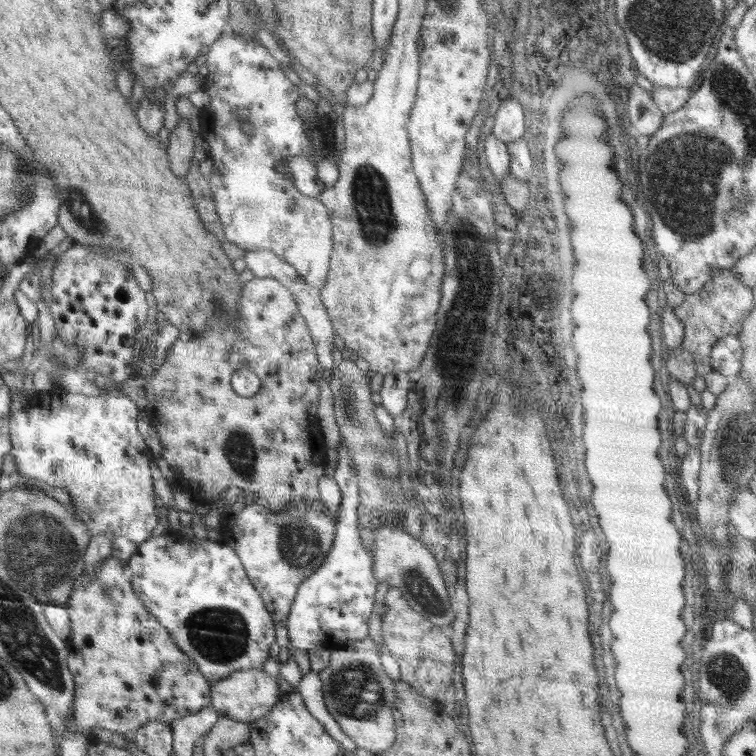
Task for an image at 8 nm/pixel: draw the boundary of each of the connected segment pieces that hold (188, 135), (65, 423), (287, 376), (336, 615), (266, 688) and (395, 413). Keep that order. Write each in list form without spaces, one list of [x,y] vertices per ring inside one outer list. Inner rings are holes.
[[[180,119],[177,127],[169,134],[167,159],[170,170],[180,178],[185,178],[194,161],[194,138],[190,123],[185,119]]]
[[[105,388],[104,394],[101,396],[88,396],[79,393],[67,393],[64,390],[51,389],[46,392],[40,391],[32,395],[32,398],[27,408],[18,409],[14,411],[13,417],[10,418],[10,438],[13,438],[13,449],[11,450],[12,458],[14,459],[16,468],[22,476],[22,483],[29,480],[30,485],[34,487],[33,483],[44,482],[48,486],[66,488],[71,496],[71,502],[75,506],[76,517],[85,523],[86,528],[91,532],[92,536],[98,536],[109,532],[111,536],[111,556],[119,558],[127,563],[130,557],[138,550],[140,546],[148,537],[151,536],[153,528],[158,524],[160,515],[156,513],[156,497],[152,485],[152,475],[150,475],[150,461],[155,454],[146,446],[143,436],[137,427],[137,416],[139,415],[136,404],[122,391],[117,388]]]
[[[267,277],[262,279],[250,280],[245,283],[240,300],[239,300],[239,321],[237,325],[227,325],[226,323],[217,323],[210,321],[200,338],[191,338],[186,348],[182,348],[182,344],[173,344],[164,358],[162,365],[155,370],[155,373],[149,377],[145,384],[145,391],[148,400],[146,412],[152,418],[152,424],[157,430],[160,451],[159,456],[169,464],[174,473],[178,474],[182,480],[186,480],[190,486],[188,491],[192,495],[193,501],[198,504],[204,504],[208,501],[219,499],[228,487],[236,485],[244,490],[249,489],[255,494],[257,500],[262,506],[269,508],[271,511],[281,511],[287,509],[294,500],[314,501],[319,498],[318,483],[320,478],[324,476],[325,465],[314,460],[314,452],[316,452],[316,438],[318,438],[319,422],[317,420],[316,410],[318,408],[317,398],[320,398],[320,387],[318,382],[319,363],[317,362],[317,352],[313,338],[309,333],[306,321],[298,310],[296,301],[293,299],[292,293],[284,287],[278,280]],[[247,368],[252,370],[254,374],[258,374],[261,380],[260,390],[254,397],[244,397],[237,395],[231,385],[231,376],[233,371]]]
[[[342,441],[336,452],[338,467],[333,477],[341,490],[342,500],[336,518],[335,537],[320,568],[298,587],[286,624],[289,651],[296,648],[304,651],[318,648],[333,650],[334,646],[340,648],[348,642],[369,636],[369,618],[375,608],[375,594],[379,584],[374,578],[371,556],[359,537],[357,470],[351,461],[350,450],[342,445]]]
[[[250,668],[233,672],[224,680],[212,684],[210,703],[220,716],[250,724],[270,713],[280,700],[278,692],[278,678],[273,678],[263,669]]]
[[[389,372],[383,376],[379,392],[381,405],[394,419],[399,420],[407,405],[407,394],[411,383],[406,372]]]

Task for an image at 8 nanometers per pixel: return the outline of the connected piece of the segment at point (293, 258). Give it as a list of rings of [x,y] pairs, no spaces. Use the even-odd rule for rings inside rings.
[[[225,33],[209,46],[206,56],[209,74],[204,90],[210,96],[208,114],[214,116],[210,137],[213,177],[209,188],[213,193],[218,219],[224,228],[225,242],[246,252],[270,250],[282,261],[292,265],[309,286],[319,289],[327,282],[329,262],[333,251],[332,224],[326,206],[318,199],[296,190],[294,183],[277,167],[288,159],[315,153],[308,138],[306,125],[296,111],[301,89],[294,85],[272,54],[257,40],[247,41],[236,34]]]

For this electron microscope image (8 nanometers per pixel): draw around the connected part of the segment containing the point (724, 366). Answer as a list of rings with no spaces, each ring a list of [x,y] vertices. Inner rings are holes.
[[[730,335],[721,338],[711,350],[712,370],[717,370],[729,378],[738,375],[742,354],[744,354],[743,348],[737,336]]]

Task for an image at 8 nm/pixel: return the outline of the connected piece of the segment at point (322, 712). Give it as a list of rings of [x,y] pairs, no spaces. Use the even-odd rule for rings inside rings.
[[[310,671],[302,676],[302,681],[298,683],[296,688],[302,696],[304,707],[313,715],[320,723],[325,731],[339,742],[341,746],[352,753],[358,750],[357,744],[340,728],[336,720],[328,713],[323,698],[322,682],[318,672]]]

